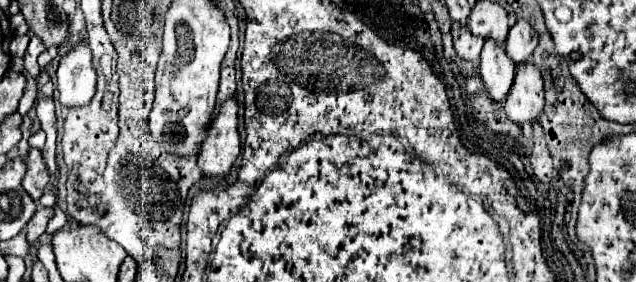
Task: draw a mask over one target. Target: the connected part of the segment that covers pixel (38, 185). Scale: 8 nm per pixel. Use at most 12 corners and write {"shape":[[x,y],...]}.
{"shape":[[30,150],[22,186],[40,200],[50,182],[38,150]]}

